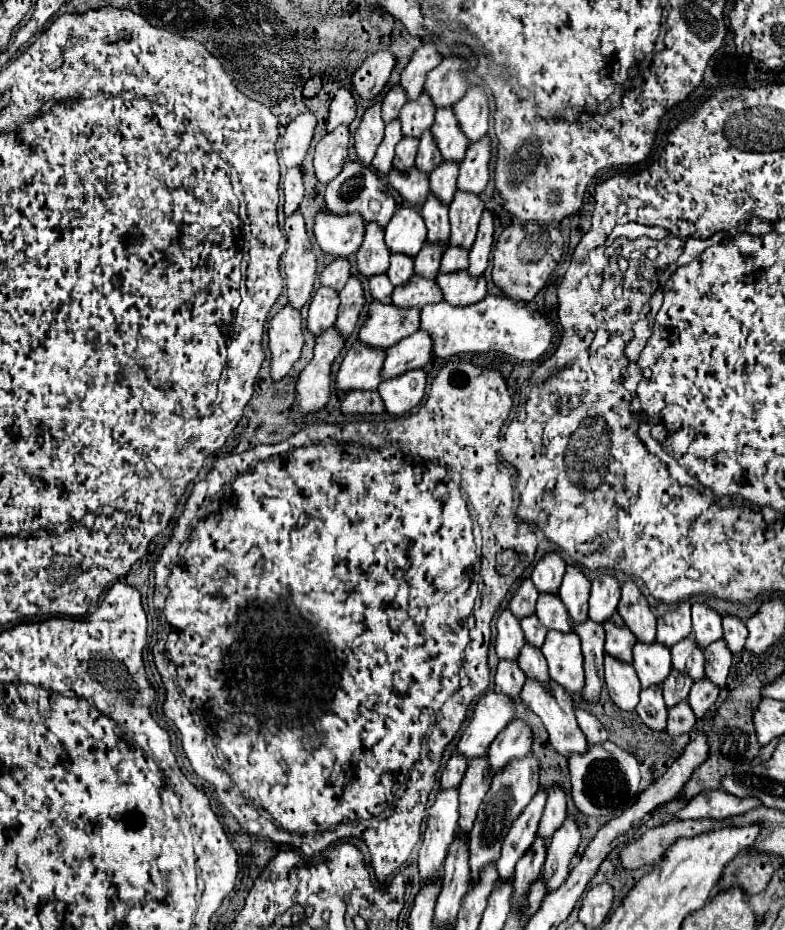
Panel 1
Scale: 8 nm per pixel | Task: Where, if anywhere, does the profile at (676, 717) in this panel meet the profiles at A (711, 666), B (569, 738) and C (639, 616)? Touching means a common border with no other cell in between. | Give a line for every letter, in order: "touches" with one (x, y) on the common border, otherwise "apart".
A: apart
B: apart
C: apart

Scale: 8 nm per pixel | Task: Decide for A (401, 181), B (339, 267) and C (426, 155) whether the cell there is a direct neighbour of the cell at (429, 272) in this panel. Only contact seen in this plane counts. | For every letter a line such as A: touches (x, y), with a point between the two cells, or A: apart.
A: apart
B: apart
C: apart

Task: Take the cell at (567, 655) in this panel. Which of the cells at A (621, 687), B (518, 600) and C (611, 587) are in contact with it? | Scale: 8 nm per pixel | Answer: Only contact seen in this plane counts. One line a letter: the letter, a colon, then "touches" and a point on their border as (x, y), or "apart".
A: apart
B: apart
C: apart

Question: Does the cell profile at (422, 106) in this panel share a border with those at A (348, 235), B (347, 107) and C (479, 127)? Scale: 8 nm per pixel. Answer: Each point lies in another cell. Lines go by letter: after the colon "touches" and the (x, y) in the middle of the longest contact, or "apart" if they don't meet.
A: apart
B: apart
C: apart

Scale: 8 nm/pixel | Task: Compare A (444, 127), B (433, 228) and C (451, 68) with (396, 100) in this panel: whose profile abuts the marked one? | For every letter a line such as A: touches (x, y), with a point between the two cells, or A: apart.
A: apart
B: apart
C: apart

